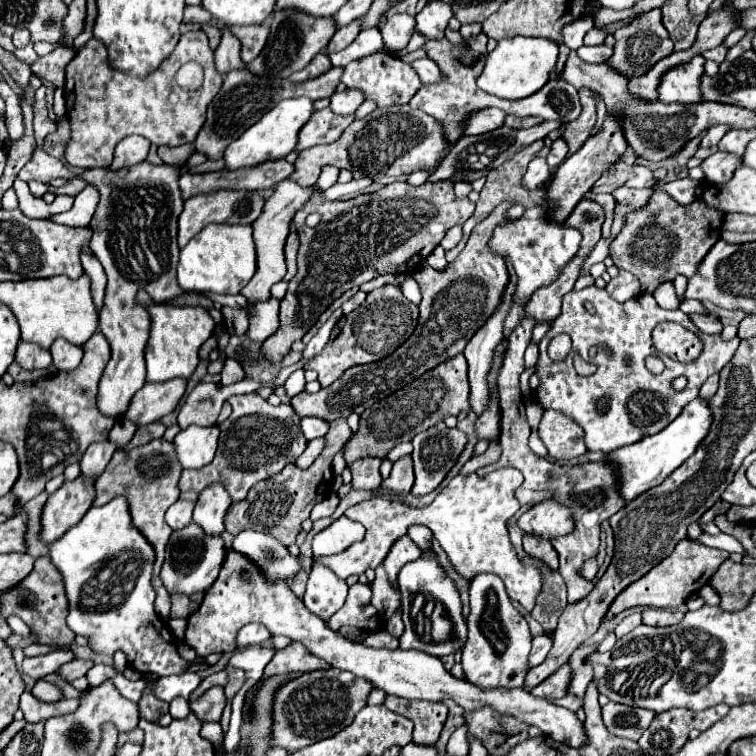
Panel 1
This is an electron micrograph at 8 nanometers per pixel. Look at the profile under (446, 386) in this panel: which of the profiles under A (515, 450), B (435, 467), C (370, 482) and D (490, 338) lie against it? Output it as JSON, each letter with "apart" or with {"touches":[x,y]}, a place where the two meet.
{"A":"apart","B":{"touches":[426,429]},"C":{"touches":[365,457]},"D":{"touches":[468,380]}}

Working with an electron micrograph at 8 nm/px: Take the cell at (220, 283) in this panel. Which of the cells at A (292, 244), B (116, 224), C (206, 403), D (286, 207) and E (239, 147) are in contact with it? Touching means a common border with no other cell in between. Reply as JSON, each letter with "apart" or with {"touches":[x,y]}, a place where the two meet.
{"A":"apart","B":{"touches":[175,272]},"C":"apart","D":{"touches":[255,256]},"E":"apart"}

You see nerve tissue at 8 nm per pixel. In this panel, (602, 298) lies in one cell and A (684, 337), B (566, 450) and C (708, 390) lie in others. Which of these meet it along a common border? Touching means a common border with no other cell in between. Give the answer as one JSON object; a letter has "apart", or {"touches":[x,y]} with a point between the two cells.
{"A":{"touches":[682,327]},"B":{"touches":[572,421]},"C":{"touches":[705,381]}}

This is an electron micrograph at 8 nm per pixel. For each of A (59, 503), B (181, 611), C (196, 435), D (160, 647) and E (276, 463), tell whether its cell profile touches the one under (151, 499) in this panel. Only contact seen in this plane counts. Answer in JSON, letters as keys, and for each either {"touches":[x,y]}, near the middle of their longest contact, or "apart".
{"A":{"touches":[94,492]},"B":{"touches":[170,606]},"C":{"touches":[176,456]},"D":{"touches":[146,541]},"E":{"touches":[178,481]}}

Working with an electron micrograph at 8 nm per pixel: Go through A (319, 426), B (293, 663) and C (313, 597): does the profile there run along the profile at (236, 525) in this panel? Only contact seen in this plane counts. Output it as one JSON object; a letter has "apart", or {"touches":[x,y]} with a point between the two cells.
{"A":{"touches":[327,431]},"B":"apart","C":"apart"}

